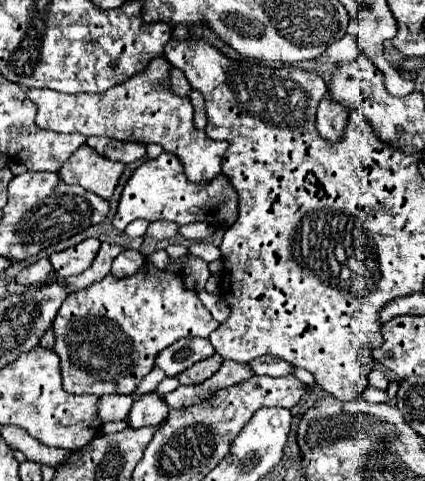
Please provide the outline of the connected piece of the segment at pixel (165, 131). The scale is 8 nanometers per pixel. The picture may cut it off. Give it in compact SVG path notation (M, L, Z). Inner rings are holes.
M164 57L150 61L148 69L134 75L122 85L114 85L106 93L98 95L66 95L52 89L28 89L26 95L38 105L36 123L42 129L56 133L80 133L110 137L116 141L136 141L136 143L158 143L166 153L176 155L184 167L186 179L190 183L206 183L220 175L220 159L226 151L226 141L212 141L204 131L196 131L192 125L192 105L186 97L174 97L166 89L170 63Z

